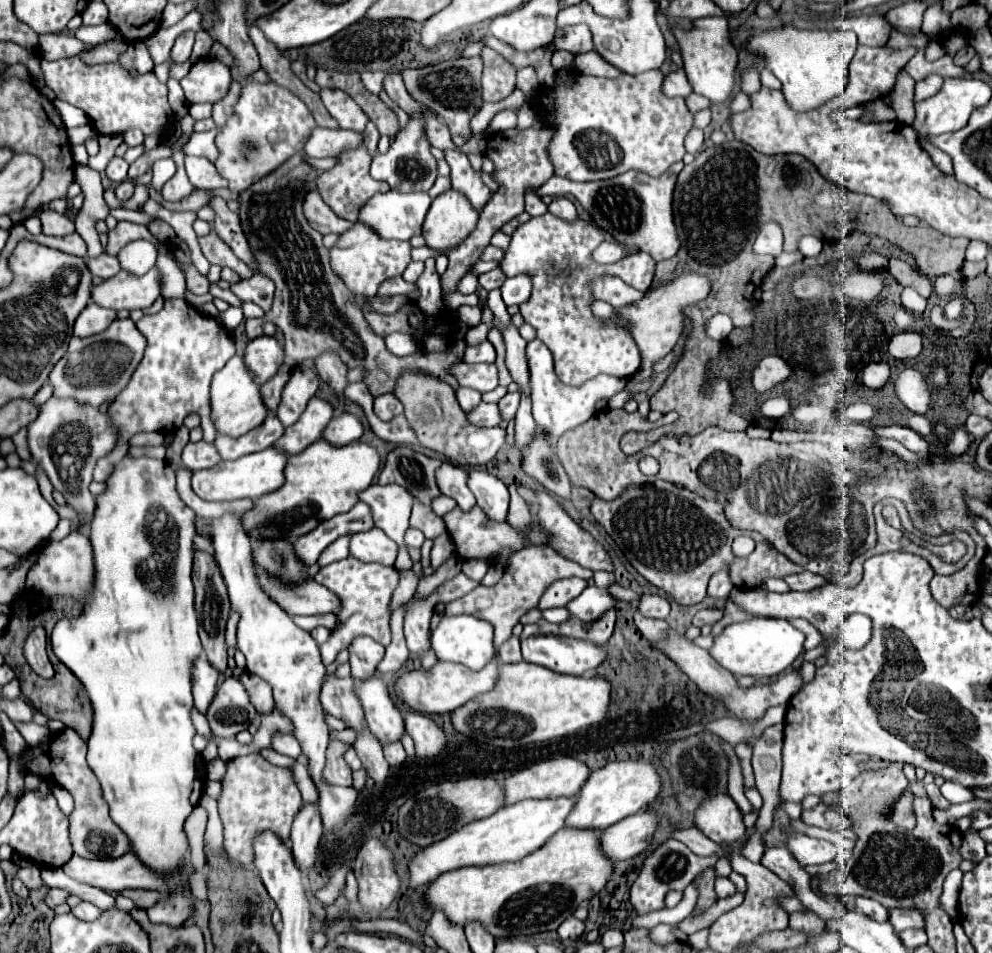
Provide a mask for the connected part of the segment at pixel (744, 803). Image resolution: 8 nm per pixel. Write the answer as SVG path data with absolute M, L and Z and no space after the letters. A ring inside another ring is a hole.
M725 741L721 743L721 749L725 751L725 755L729 757L729 795L733 797L733 801L739 805L739 809L743 813L751 811L751 803L745 799L743 795L743 771L741 771L741 759L735 755L733 747Z

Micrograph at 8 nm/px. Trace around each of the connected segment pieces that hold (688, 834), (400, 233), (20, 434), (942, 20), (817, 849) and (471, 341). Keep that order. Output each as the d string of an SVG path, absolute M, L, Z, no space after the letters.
M687 827L687 829L675 829L675 831L671 831L671 837L673 839L677 839L677 841L681 841L681 843L685 843L693 853L697 853L697 855L711 855L711 853L719 853L719 857L723 857L725 855L725 849L721 849L719 845L715 847L715 843L709 839L709 837L705 837L699 829L695 829L695 827Z
M387 191L377 193L371 197L371 201L365 201L363 209L359 211L359 223L373 229L383 239L399 239L409 241L413 235L421 235L423 219L429 211L431 197L427 193L399 193L399 191Z
M21 429L21 431L17 431L13 437L13 443L15 443L15 451L17 451L17 455L21 457L21 459L31 459L31 453L29 453L29 449L27 449L27 429Z
M941 3L929 7L923 15L923 33L933 33L933 31L947 31L951 29L949 23L949 13L943 13Z
M777 809L777 827L789 835L787 849L795 855L795 859L801 863L801 867L827 863L837 857L837 847L831 841L807 837L803 833L795 833L793 829L787 827L787 823L789 823L789 817Z
M479 323L477 327L471 327L465 335L465 343L467 345L479 345L479 343L487 341L487 331L489 331L489 327L485 323Z

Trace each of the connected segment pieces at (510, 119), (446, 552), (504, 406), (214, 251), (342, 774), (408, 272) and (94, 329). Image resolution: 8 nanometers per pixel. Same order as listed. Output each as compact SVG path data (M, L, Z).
M501 111L491 119L489 125L489 133L497 133L497 131L507 131L513 129L517 125L517 113L515 111Z
M447 533L437 537L433 543L435 545L433 545L433 551L431 551L431 567L439 569L439 565L443 565L443 561L447 561L453 555L455 545L453 545L453 541L451 541L451 537Z
M507 393L497 405L499 405L499 411L503 413L503 421L511 421L519 407L519 393Z
M213 231L207 237L201 237L199 245L201 245L201 251L203 251L203 255L207 257L209 263L221 265L221 267L229 267L235 273L239 273L243 279L253 277L251 267L247 263L243 263L241 259L237 259L235 253L231 251L231 247L227 243L223 243Z
M329 739L329 749L327 749L327 765L325 765L325 781L333 785L351 785L351 767L345 763L343 755L349 749L347 743L339 739Z
M421 261L419 263L409 263L407 269L403 271L403 279L409 281L409 283L415 283L421 273L423 273L423 263Z
M89 303L77 317L75 325L73 325L73 335L75 337L91 337L97 335L101 331L105 331L111 321L115 321L115 311L111 309L103 309L95 303Z

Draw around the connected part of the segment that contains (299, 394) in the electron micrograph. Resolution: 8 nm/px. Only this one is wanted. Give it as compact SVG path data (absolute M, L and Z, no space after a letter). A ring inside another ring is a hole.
M297 365L291 371L291 379L287 381L281 393L281 401L277 407L279 421L285 427L293 425L299 419L299 415L305 411L307 401L317 393L317 389L319 389L317 373L311 367Z

